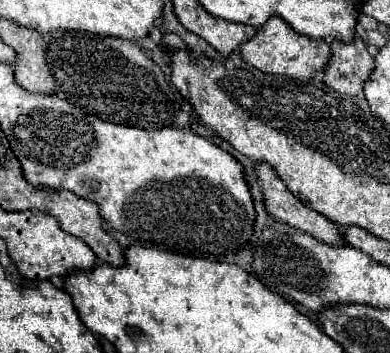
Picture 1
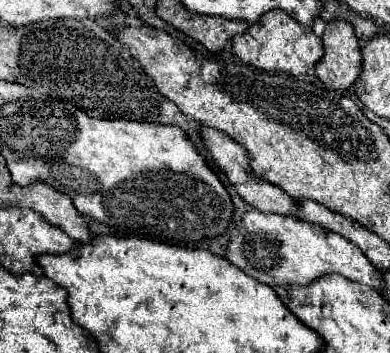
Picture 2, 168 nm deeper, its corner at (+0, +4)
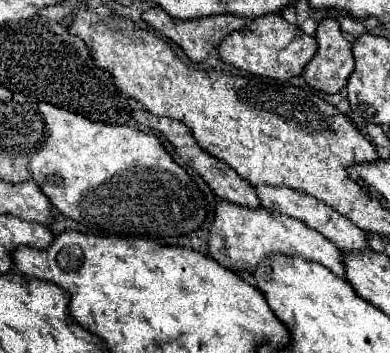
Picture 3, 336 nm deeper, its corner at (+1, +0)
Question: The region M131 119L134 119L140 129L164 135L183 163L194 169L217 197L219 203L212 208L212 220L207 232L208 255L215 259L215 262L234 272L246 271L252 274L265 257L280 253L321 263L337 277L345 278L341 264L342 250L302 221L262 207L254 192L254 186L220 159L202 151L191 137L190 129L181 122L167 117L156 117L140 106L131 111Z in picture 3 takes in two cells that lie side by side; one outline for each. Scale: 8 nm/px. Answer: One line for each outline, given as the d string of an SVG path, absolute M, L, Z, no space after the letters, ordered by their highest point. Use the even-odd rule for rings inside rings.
M137 106L131 111L131 119L134 119L135 124L137 124L140 129L146 129L146 131L155 132L158 135L164 135L169 143L171 143L174 151L182 158L183 163L194 169L194 171L200 175L204 183L208 184L208 187L215 197L217 197L218 201L228 201L243 205L243 207L261 207L259 199L254 192L254 186L247 183L234 169L226 166L220 159L216 159L212 157L212 155L208 155L206 152L202 151L200 146L196 144L195 140L191 137L190 129L187 129L181 122L167 117L156 117L156 115L147 113L147 111L140 106Z
M219 200L217 204L212 208L212 220L207 232L207 247L208 255L222 267L234 272L246 271L252 274L265 257L280 253L321 263L337 277L345 278L344 267L341 264L342 250L302 221L276 211L266 210L262 206L243 207L223 200Z

